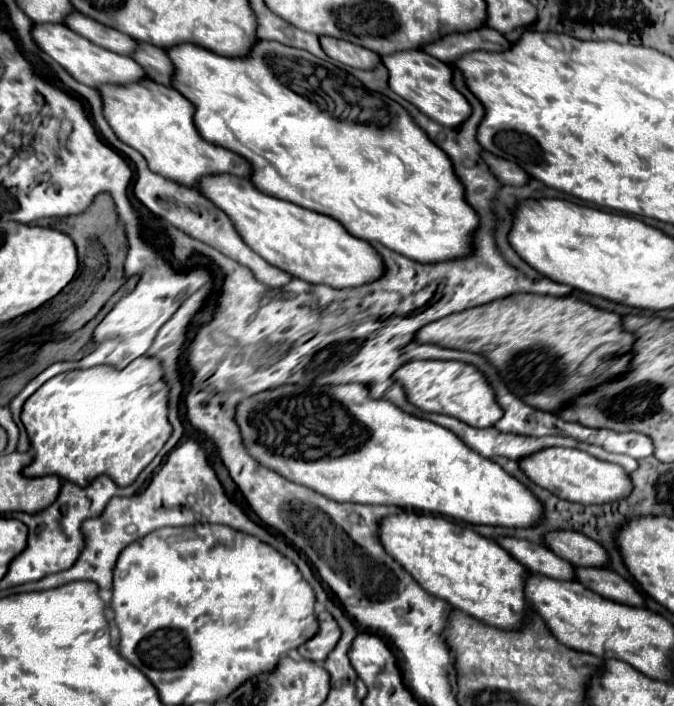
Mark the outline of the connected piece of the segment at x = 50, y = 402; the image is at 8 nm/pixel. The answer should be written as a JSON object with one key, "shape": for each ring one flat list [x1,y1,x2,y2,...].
{"shape":[[148,356,136,358,122,370,96,366,50,378,26,400,22,410,22,424,34,452,32,464,22,474,28,478,56,474,78,486,88,486,98,476,110,476,118,486,130,486,172,434,166,396,162,368]]}

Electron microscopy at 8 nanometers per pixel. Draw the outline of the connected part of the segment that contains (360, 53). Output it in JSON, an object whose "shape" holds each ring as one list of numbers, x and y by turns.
{"shape":[[320,36,320,46,332,60,342,62,342,64,352,66,352,68,370,70,376,66,376,62,380,62,380,56,376,56,376,52,372,52,368,48,360,48,358,44,352,44,346,40]]}

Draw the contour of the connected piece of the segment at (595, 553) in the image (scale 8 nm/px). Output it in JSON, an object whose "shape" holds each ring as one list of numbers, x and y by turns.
{"shape":[[554,530,544,536,544,544,572,566,604,566,608,562,606,550,588,536,580,536,580,532]]}

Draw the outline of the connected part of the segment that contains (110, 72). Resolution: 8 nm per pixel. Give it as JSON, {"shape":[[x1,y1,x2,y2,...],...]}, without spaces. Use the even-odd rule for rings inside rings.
{"shape":[[34,24,32,40,44,54,56,60,74,80,90,88,98,88,100,84,128,84,128,82,134,82,146,76,144,70,130,56,120,56,116,52,100,48,92,44,90,40,86,40,84,36,66,28,64,24]]}

